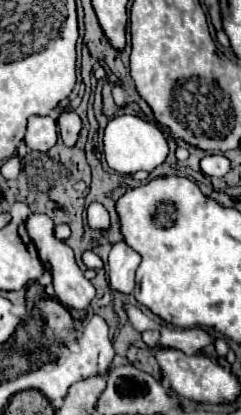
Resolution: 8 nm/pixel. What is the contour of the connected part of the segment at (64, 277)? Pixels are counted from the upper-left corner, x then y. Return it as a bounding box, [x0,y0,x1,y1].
[26,214,96,310]

